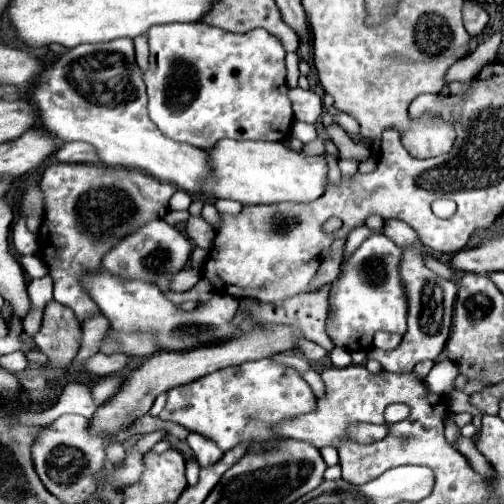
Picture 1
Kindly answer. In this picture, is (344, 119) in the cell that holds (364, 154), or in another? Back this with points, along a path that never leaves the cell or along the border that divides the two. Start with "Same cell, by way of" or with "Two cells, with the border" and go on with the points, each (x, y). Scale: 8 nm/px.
Two cells, with the border (335, 121), (349, 136), (356, 138)

